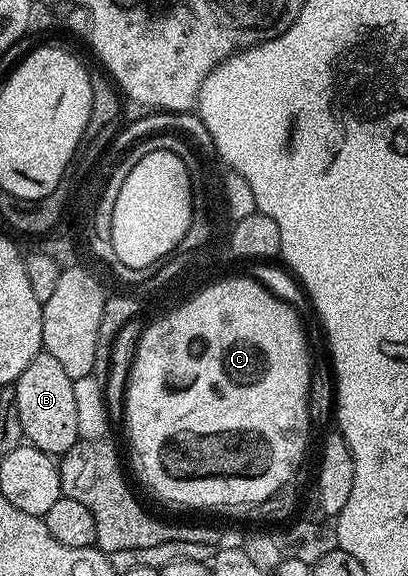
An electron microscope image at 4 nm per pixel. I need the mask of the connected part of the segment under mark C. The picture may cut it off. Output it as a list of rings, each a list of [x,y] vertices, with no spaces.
[[[224,277],[222,286],[214,287],[214,290],[205,290],[194,300],[188,301],[182,307],[175,306],[170,312],[172,312],[171,315],[156,320],[151,327],[147,326],[143,330],[126,383],[124,426],[126,425],[127,429],[130,430],[130,443],[134,446],[134,455],[138,458],[139,465],[142,466],[143,477],[150,482],[151,489],[160,498],[167,499],[170,503],[179,503],[182,507],[238,507],[238,509],[242,509],[247,503],[259,503],[272,497],[272,493],[276,493],[276,489],[287,486],[293,480],[290,478],[293,477],[294,470],[301,465],[302,458],[306,455],[306,442],[310,439],[310,347],[306,344],[306,335],[302,332],[302,323],[298,320],[297,313],[284,300],[277,299],[268,288],[261,287],[256,280],[232,279],[232,277]]]

